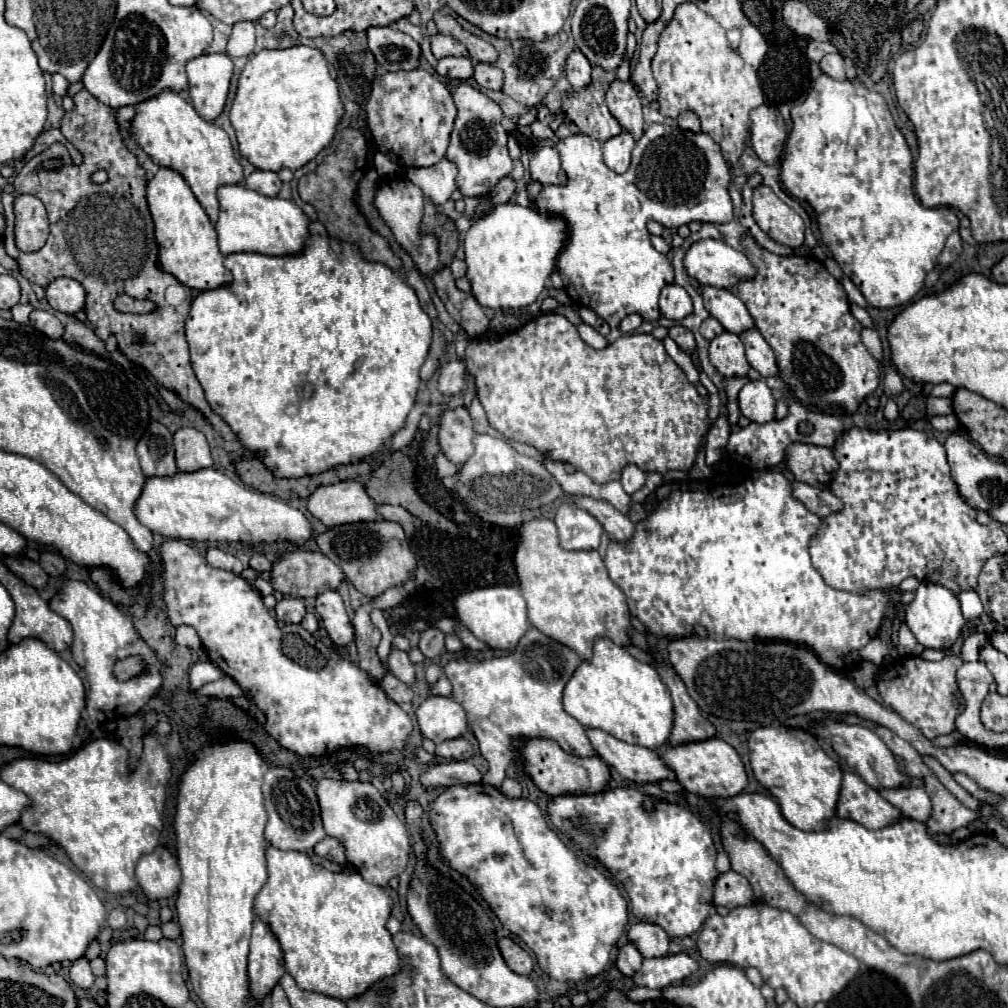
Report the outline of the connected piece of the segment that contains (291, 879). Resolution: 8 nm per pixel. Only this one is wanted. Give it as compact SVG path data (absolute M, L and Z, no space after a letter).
M268 846L266 860L270 864L268 880L256 896L254 910L276 934L284 950L284 966L300 990L318 992L346 1002L358 998L358 994L366 994L366 990L380 982L380 978L400 972L400 954L386 928L394 900L384 888L368 884L358 872L328 872L314 864L306 854L294 850L284 852Z

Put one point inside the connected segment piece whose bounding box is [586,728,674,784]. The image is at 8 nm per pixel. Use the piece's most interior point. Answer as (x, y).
(636, 763)

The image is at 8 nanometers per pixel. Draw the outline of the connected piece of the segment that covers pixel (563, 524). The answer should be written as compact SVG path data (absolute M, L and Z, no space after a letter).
M562 504L554 516L560 546L564 550L596 550L600 546L602 526L586 510L574 504Z

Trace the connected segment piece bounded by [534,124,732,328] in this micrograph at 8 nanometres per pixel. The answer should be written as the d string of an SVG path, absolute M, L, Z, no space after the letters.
M652 124L632 150L632 164L624 174L608 170L602 160L602 142L586 134L574 134L554 144L560 154L562 170L568 176L566 184L546 184L534 200L538 212L564 218L568 228L568 240L558 256L558 274L564 282L568 296L590 310L594 310L608 326L618 326L622 318L640 314L642 320L654 322L660 318L658 296L660 290L674 282L674 270L668 258L654 250L646 224L650 220L660 222L664 228L680 228L690 222L712 222L724 224L732 220L732 202L728 186L732 174L720 152L720 146L708 134L692 134L676 126Z

